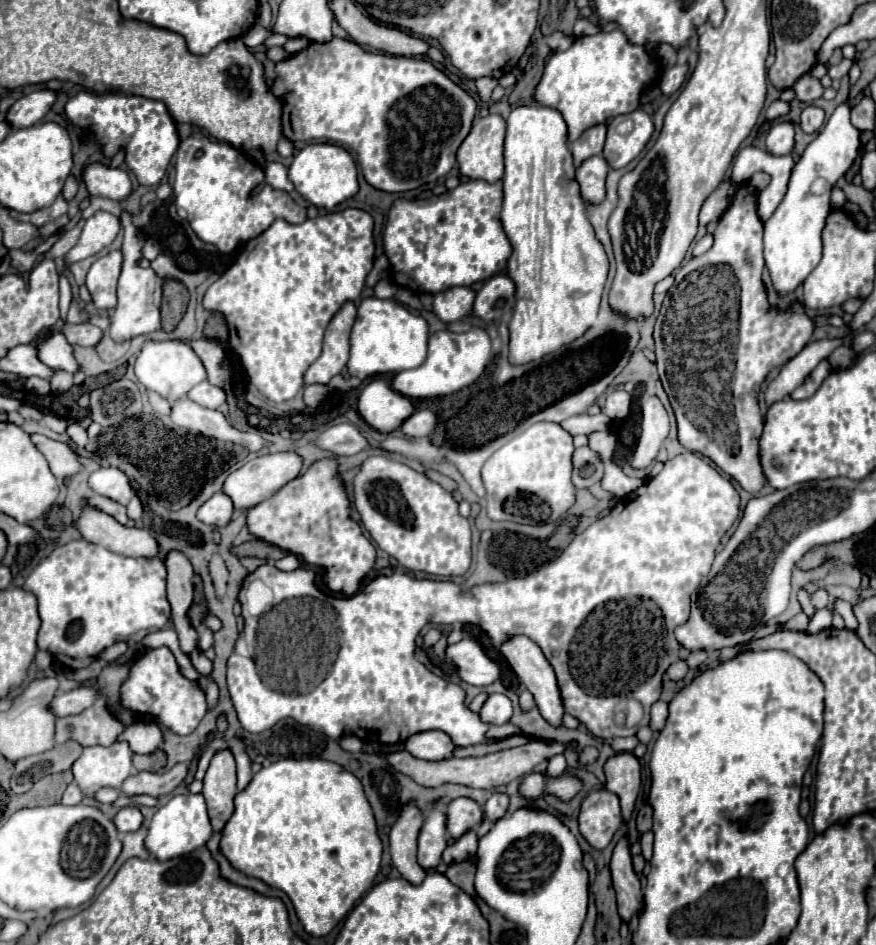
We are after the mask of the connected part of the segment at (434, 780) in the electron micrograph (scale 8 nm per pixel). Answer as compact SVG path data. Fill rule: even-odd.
M534 740L534 742L528 742L528 744L518 746L518 748L486 754L482 758L452 758L452 760L430 762L430 760L416 760L416 756L402 750L402 752L386 754L384 760L388 760L388 764L392 764L392 768L396 768L398 772L404 772L406 776L412 776L412 780L416 780L420 786L426 786L426 788L436 788L436 786L452 782L452 784L464 784L464 786L472 786L472 788L492 790L492 788L506 786L508 782L530 774L540 762L544 762L544 760L556 756L556 754L562 754L564 750L566 750L564 744Z

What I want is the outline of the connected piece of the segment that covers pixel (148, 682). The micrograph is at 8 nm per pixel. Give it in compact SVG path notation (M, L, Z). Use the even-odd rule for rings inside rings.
M156 648L156 650L146 650L140 658L136 658L130 676L122 684L122 696L120 702L124 708L140 712L140 714L150 714L156 718L160 726L170 728L176 734L190 734L200 720L204 718L208 706L206 706L206 696L200 690L200 686L192 680L186 680L178 672L178 664L168 648Z

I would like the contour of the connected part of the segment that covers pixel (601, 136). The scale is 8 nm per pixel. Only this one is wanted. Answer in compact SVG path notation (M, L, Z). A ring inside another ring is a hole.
M594 124L592 128L588 128L572 146L572 156L574 156L574 166L580 166L582 160L602 154L604 148L604 140L606 140L606 124Z

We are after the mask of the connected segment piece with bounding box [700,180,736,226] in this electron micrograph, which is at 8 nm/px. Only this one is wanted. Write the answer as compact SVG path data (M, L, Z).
M724 180L704 202L702 210L700 210L700 224L706 226L712 220L720 218L720 212L724 212L724 208L728 206L728 196L732 196L732 190L736 188L736 184L732 180Z

